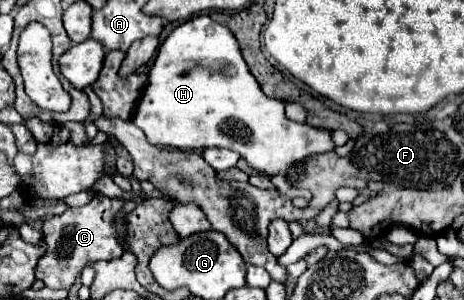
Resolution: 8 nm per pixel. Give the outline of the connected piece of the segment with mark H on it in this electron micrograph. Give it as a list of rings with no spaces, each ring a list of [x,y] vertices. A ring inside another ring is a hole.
[[[196,16],[176,26],[162,42],[158,56],[148,72],[148,82],[142,90],[142,98],[138,100],[136,110],[132,114],[132,122],[138,128],[142,128],[150,144],[158,148],[230,148],[238,152],[254,170],[264,172],[268,176],[286,176],[290,166],[304,160],[306,156],[334,150],[330,132],[312,128],[308,124],[290,122],[284,116],[284,104],[280,100],[268,98],[260,90],[256,78],[250,74],[234,34],[226,26],[214,22],[210,16]]]

